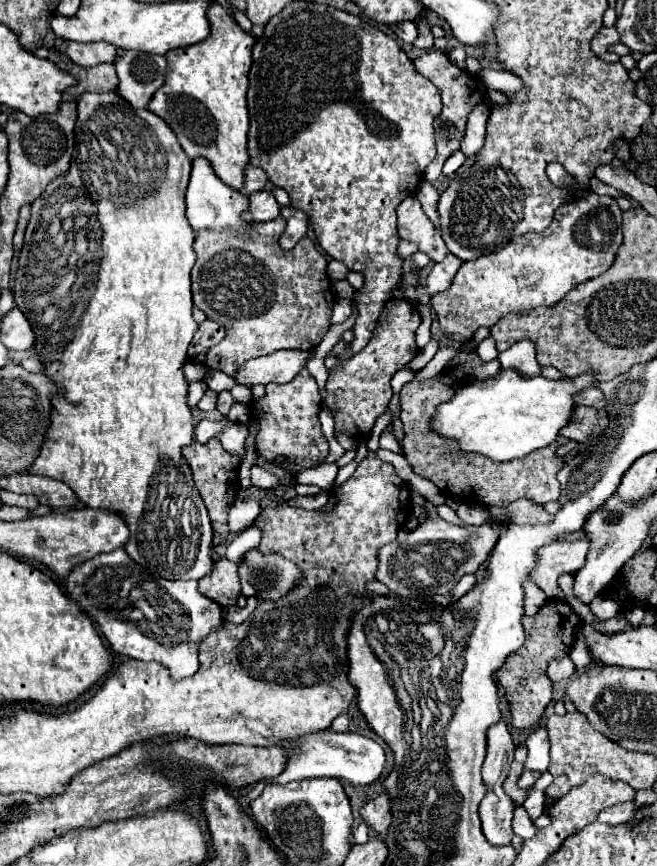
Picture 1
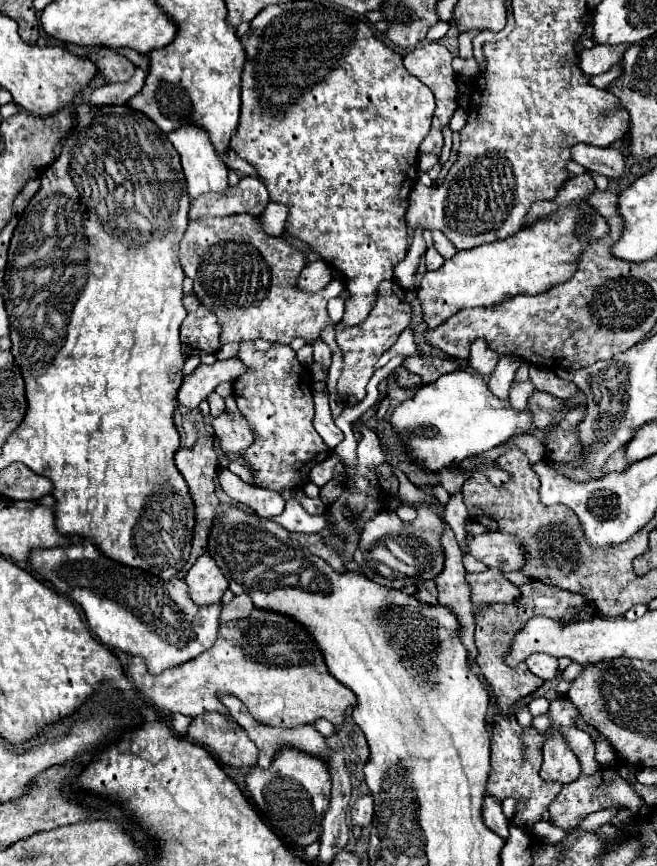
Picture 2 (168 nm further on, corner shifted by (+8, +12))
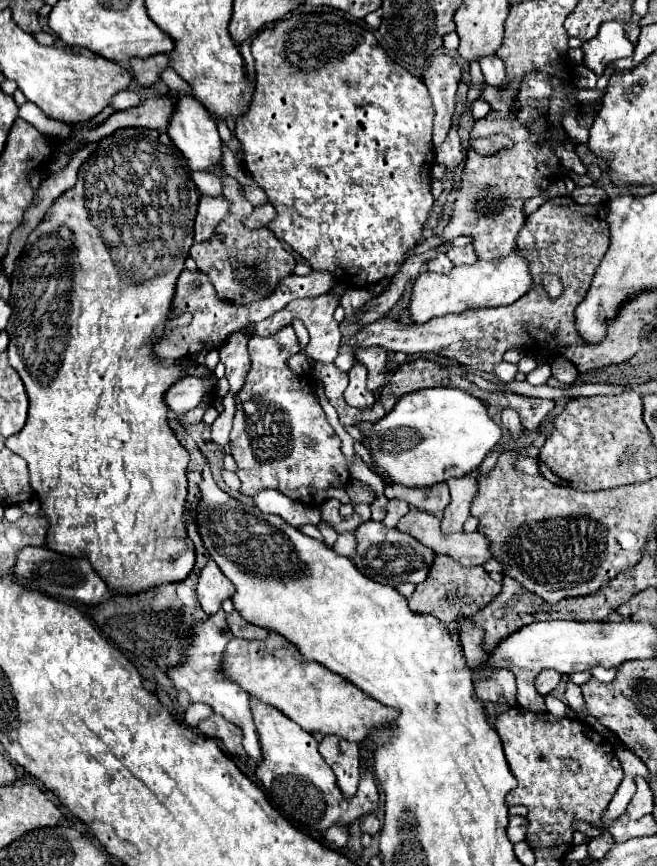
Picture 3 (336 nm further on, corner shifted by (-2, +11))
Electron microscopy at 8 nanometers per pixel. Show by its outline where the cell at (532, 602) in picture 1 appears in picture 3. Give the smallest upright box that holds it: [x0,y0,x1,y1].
[408,555,500,623]

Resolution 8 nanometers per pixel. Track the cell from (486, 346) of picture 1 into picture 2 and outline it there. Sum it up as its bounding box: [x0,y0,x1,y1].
[470,338,498,376]

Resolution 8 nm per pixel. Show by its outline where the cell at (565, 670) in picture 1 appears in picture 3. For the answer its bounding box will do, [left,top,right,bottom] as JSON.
[536,669,560,697]

